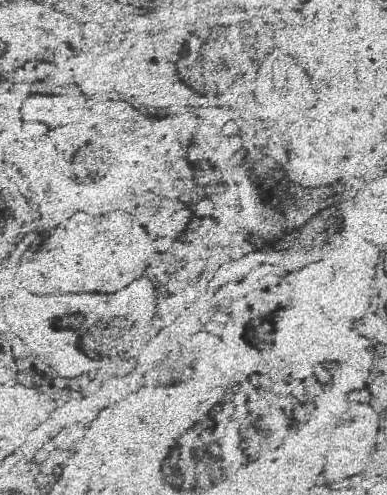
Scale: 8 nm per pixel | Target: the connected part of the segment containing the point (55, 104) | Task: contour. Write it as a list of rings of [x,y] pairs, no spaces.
[[[28,93],[22,99],[18,113],[22,113],[20,117],[42,123],[46,129],[56,129],[80,121],[80,111],[76,101],[42,93]]]

